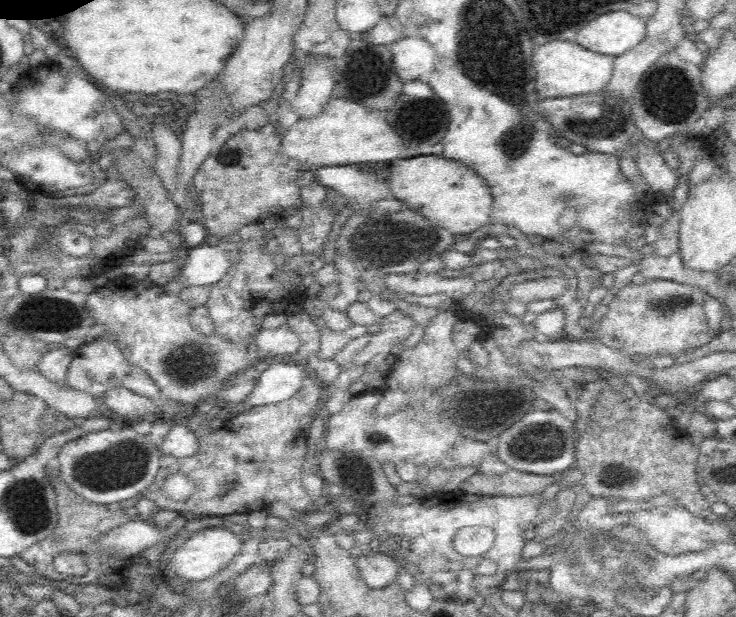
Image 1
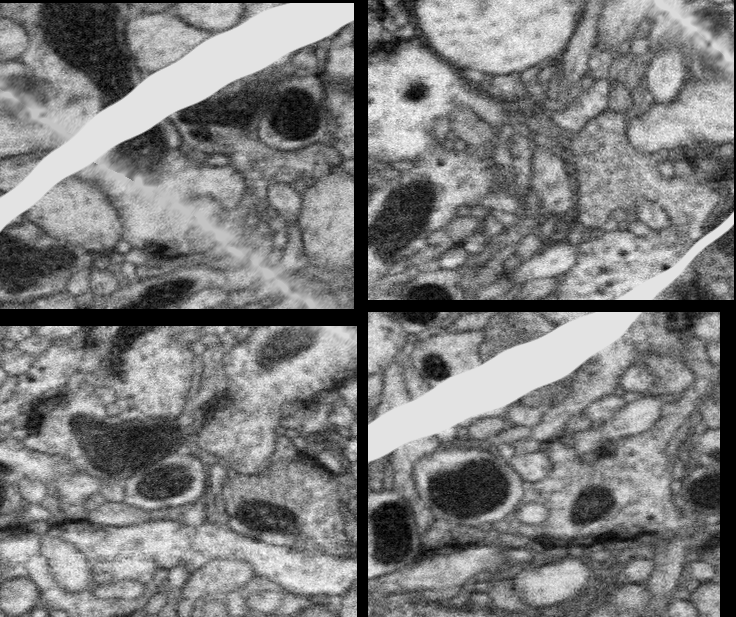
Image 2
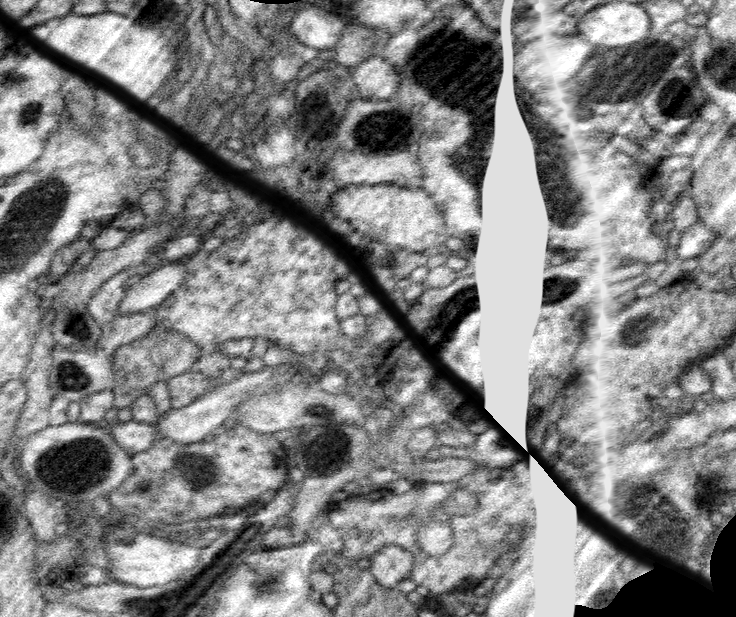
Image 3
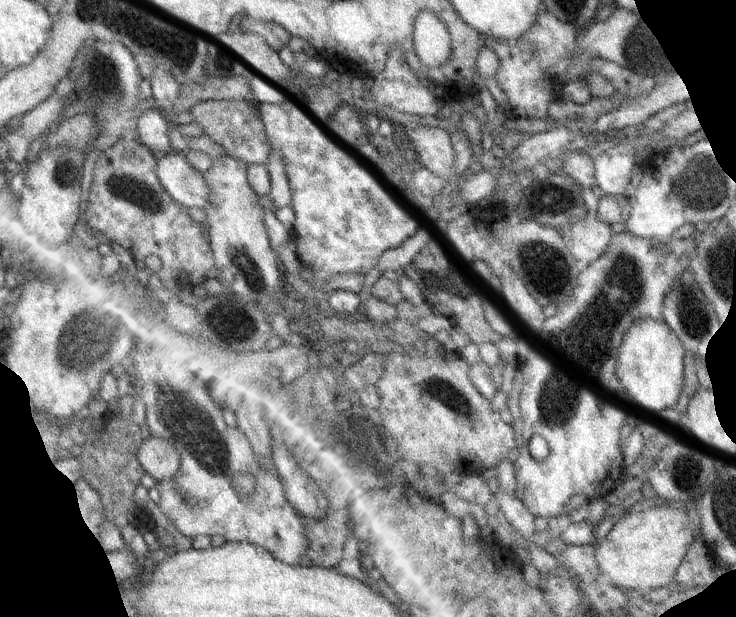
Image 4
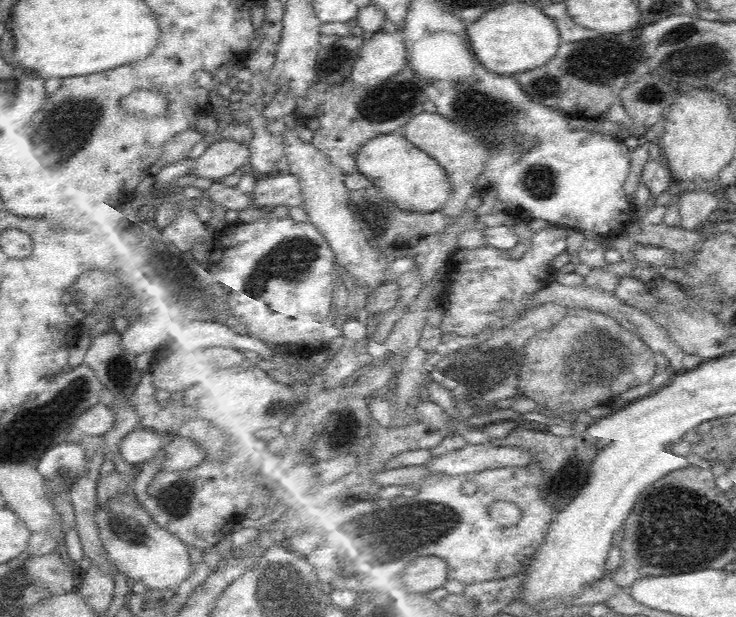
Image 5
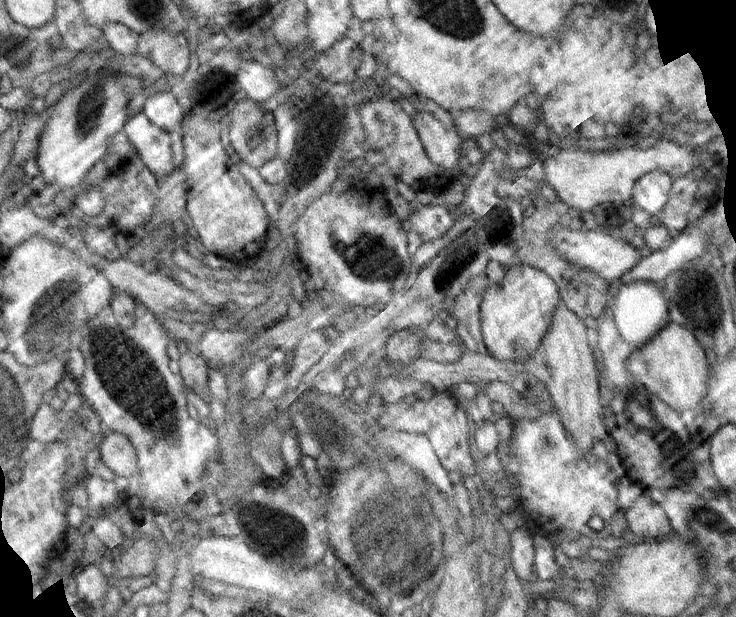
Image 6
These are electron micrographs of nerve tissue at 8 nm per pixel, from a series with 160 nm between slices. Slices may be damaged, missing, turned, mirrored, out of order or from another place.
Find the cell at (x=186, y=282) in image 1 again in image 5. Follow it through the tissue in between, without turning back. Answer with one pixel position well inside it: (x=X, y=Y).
(x=150, y=332)

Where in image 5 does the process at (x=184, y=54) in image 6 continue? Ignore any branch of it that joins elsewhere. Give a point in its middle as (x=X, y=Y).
(x=97, y=421)

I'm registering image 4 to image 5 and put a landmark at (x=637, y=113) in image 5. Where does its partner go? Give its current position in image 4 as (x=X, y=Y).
(x=661, y=468)

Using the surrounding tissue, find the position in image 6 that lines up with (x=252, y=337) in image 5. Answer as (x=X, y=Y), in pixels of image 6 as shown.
(x=292, y=209)

